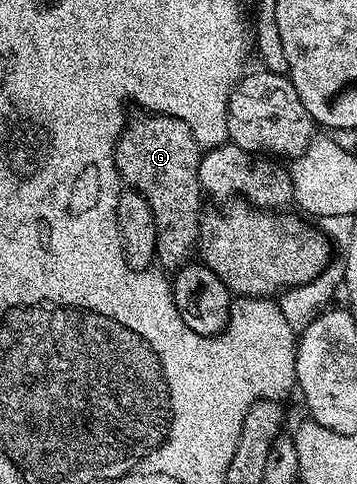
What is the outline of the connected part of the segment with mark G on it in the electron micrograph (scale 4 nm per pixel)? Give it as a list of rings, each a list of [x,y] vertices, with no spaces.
[[[139,115],[143,116],[137,117],[136,120],[128,119],[123,125],[123,132],[119,135],[119,141],[115,143],[115,165],[122,183],[128,189],[140,192],[145,198],[145,202],[149,202],[149,210],[153,210],[155,260],[158,263],[163,263],[164,269],[178,270],[192,259],[199,239],[199,221],[201,219],[199,158],[201,145],[197,142],[193,130],[189,130],[189,126],[185,126],[185,122],[181,122],[176,116]]]

